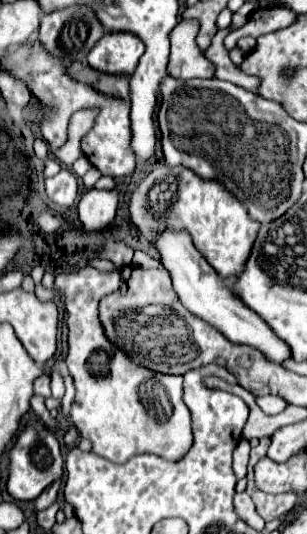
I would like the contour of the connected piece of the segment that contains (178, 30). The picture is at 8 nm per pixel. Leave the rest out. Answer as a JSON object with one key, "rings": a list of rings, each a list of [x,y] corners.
{"rings":[[[181,19],[175,29],[169,33],[171,55],[167,73],[175,79],[211,79],[215,75],[213,63],[205,57],[203,49],[199,49],[195,37],[199,33],[197,19]]]}

